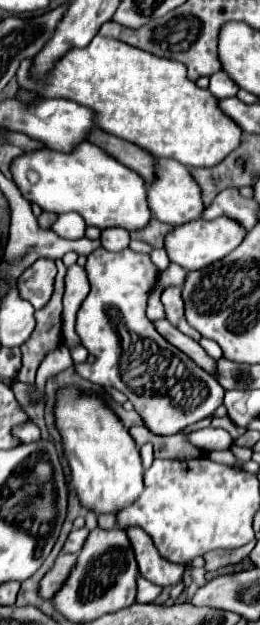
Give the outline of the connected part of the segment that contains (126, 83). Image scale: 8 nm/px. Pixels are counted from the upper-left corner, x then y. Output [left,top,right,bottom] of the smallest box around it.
[18,36,240,168]

